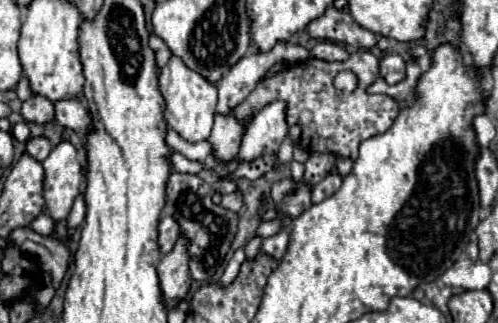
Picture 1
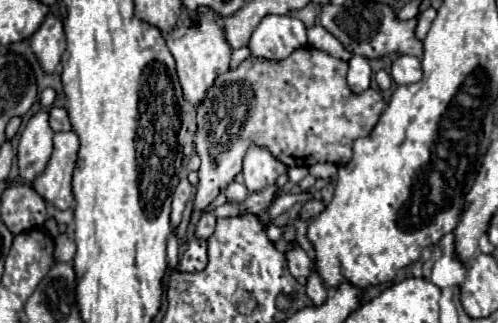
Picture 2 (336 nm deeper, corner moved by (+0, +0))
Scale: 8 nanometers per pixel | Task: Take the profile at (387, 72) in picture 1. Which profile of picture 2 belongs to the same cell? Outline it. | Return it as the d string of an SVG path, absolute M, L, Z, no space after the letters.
M398 56L390 74L396 84L414 84L422 78L422 64L416 56Z

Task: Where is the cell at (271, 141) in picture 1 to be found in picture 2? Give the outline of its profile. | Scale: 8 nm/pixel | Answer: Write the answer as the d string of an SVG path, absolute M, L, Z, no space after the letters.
M252 146L244 156L244 184L248 192L262 192L286 170L288 168L264 148Z

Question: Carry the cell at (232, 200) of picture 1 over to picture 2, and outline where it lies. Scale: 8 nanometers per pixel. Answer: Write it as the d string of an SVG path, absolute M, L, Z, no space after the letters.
M204 212L196 224L196 230L194 230L194 238L200 238L200 240L208 240L212 236L216 228L216 218L212 212Z

